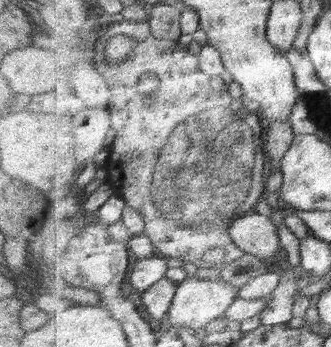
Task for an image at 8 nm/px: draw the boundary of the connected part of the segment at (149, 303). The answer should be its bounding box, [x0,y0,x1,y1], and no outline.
[142,276,179,321]

